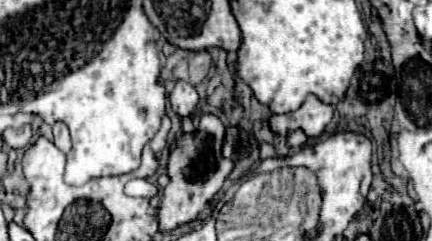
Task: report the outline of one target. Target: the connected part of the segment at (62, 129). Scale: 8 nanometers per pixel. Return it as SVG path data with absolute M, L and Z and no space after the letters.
M62 121L54 123L54 125L52 125L52 131L54 131L54 145L56 145L60 151L68 153L68 151L70 151L70 131L68 131L66 123L62 123Z

